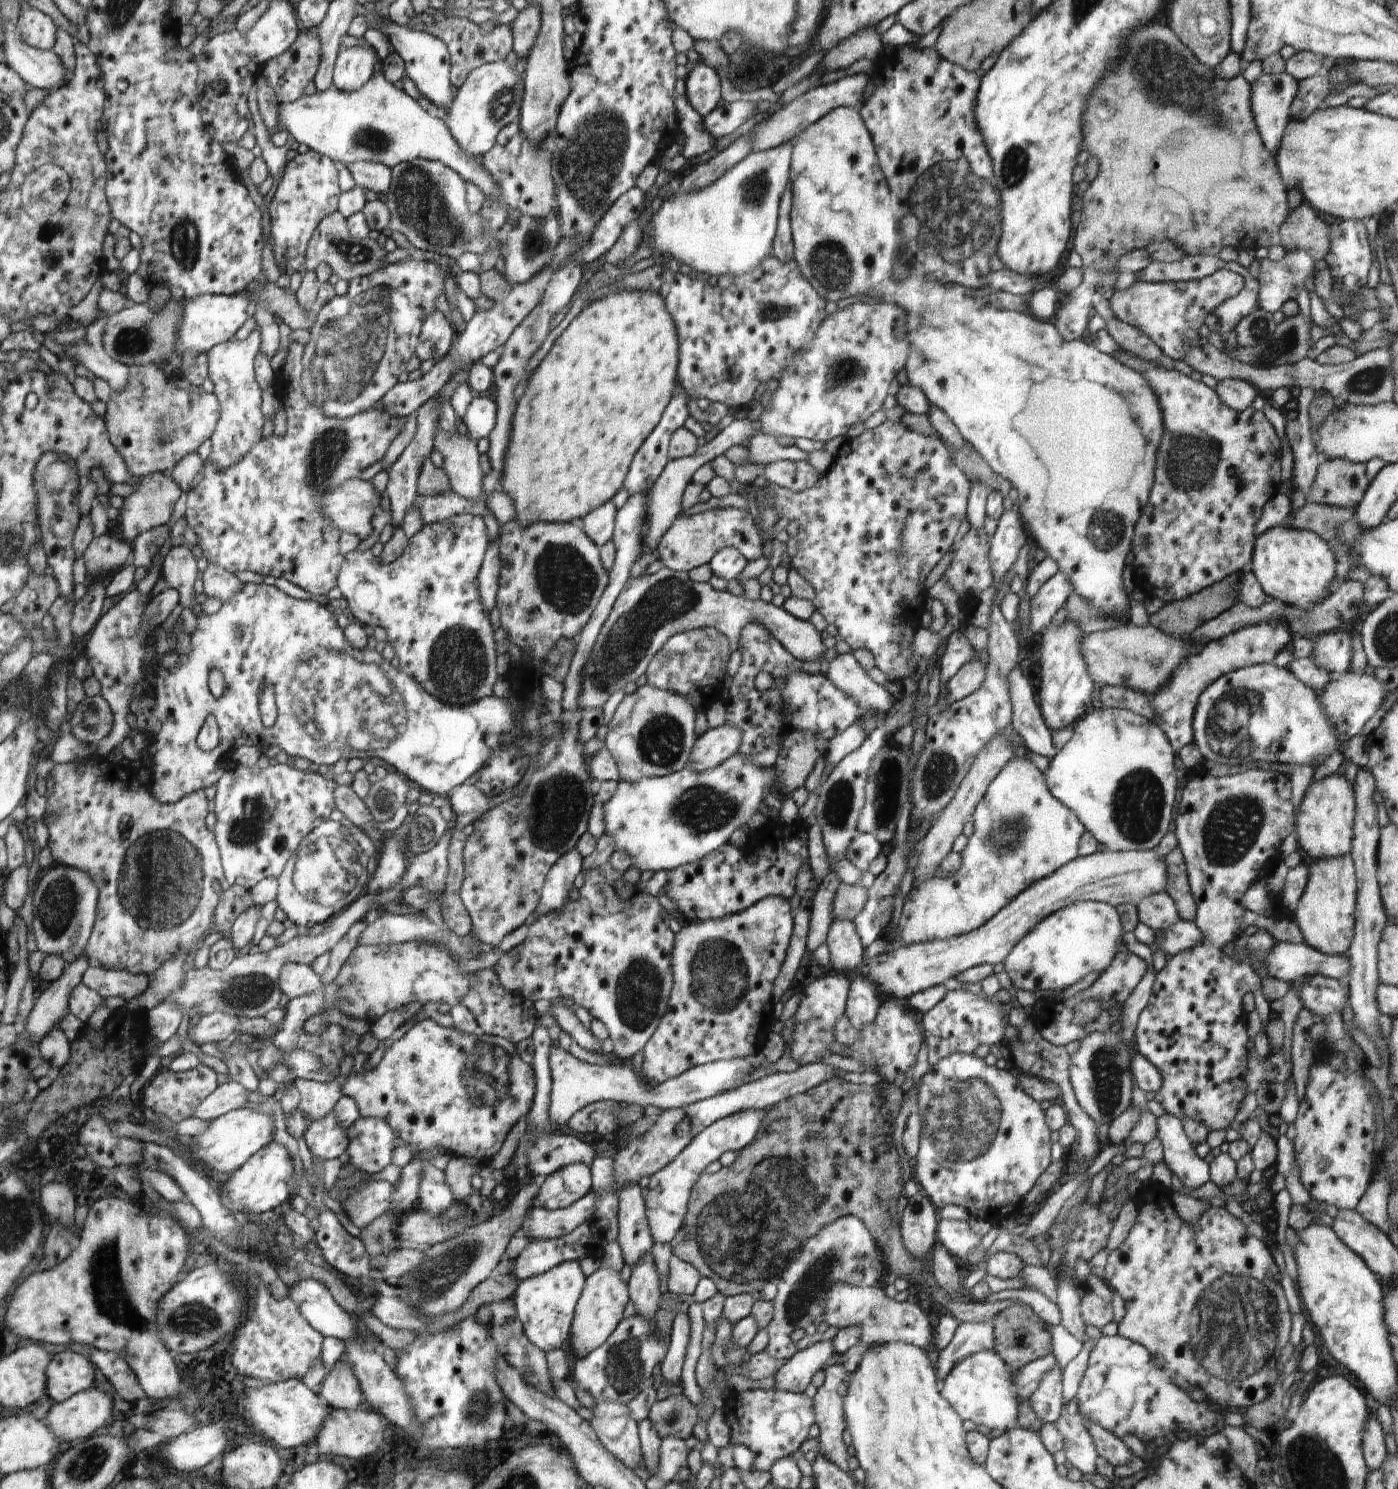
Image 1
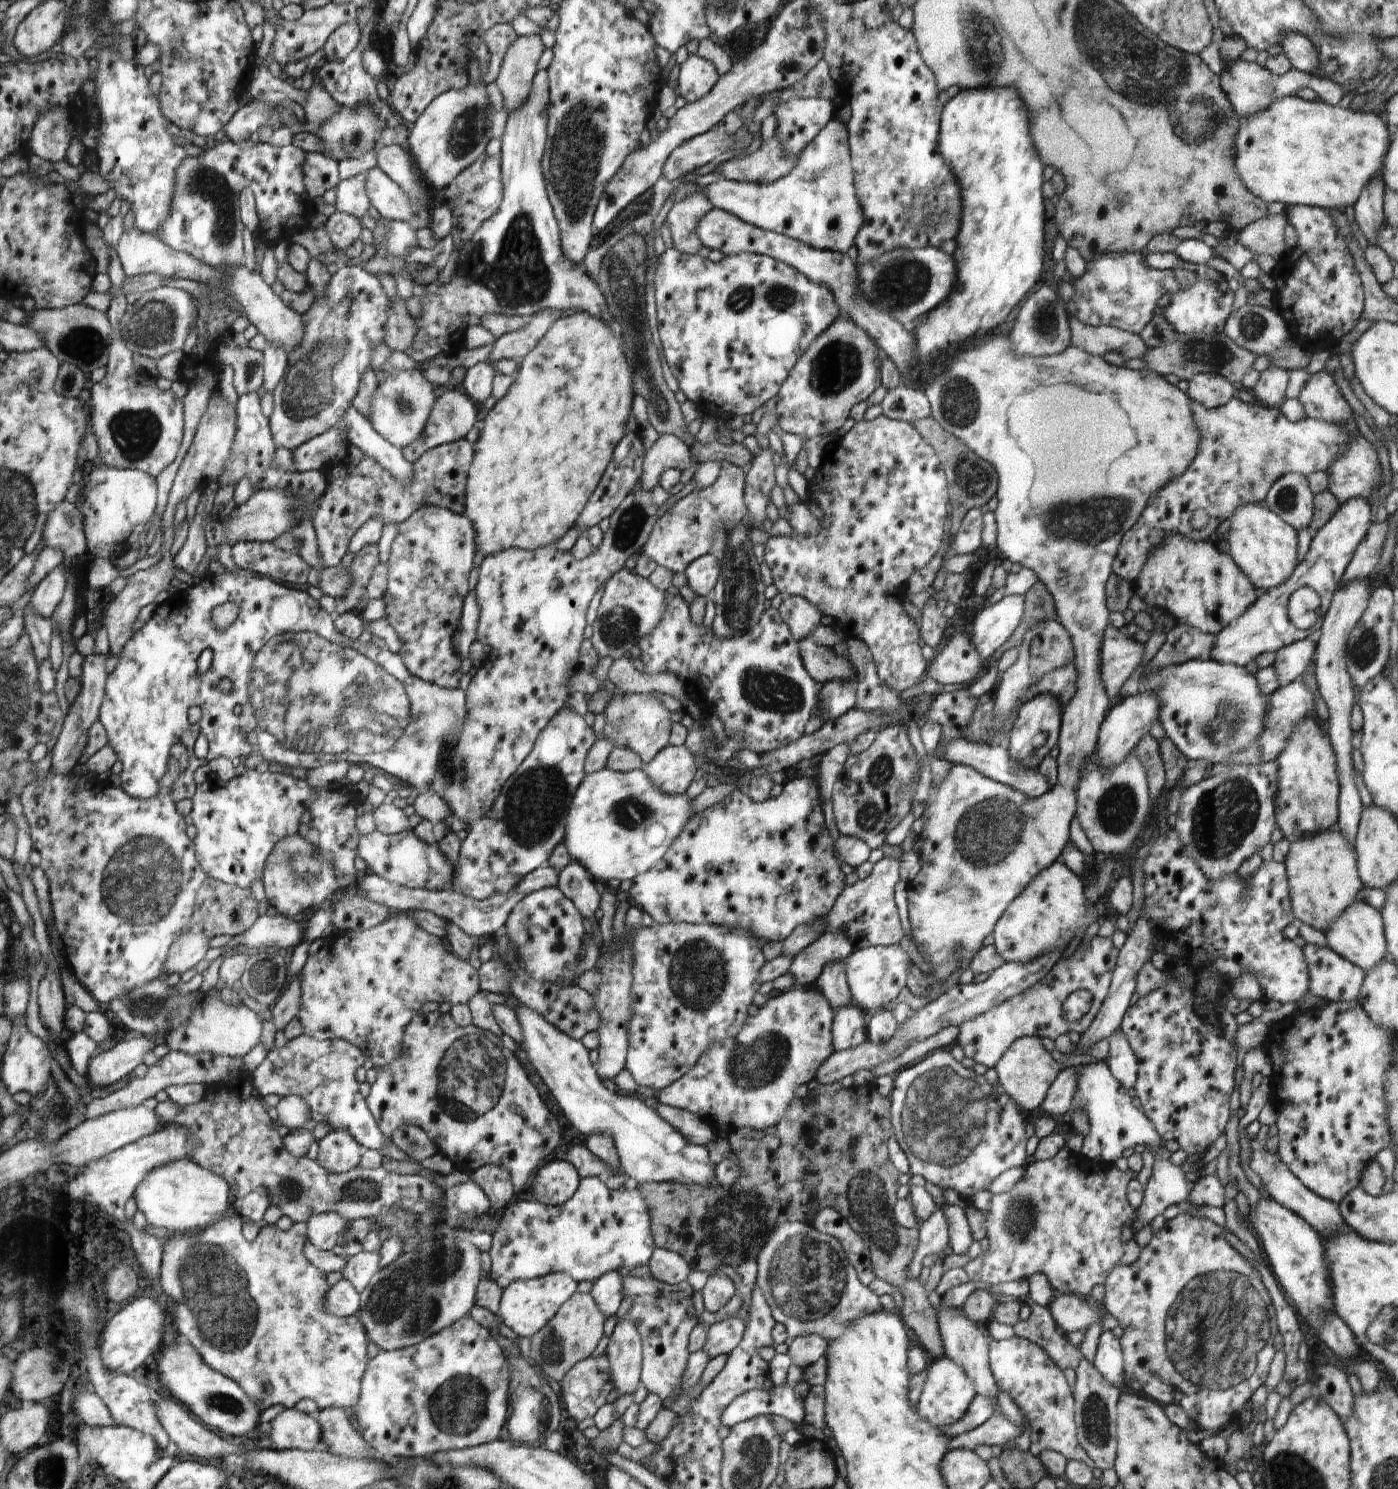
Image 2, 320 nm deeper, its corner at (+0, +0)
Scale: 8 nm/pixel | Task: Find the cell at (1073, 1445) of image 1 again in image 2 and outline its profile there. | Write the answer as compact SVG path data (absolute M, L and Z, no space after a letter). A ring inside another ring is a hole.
M998 1410L990 1420L986 1420L978 1428L952 1438L949 1450L958 1448L975 1450L977 1446L982 1444L991 1447L994 1445L1003 1446L1007 1442L1014 1442L1017 1437L1024 1433L1024 1429L1025 1426L1022 1429L1021 1426L1011 1422L1010 1418L1006 1418L1006 1414Z

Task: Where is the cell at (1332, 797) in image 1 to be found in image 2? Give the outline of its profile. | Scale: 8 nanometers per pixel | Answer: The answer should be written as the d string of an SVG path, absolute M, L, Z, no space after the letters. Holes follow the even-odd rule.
M1304 718L1302 724L1296 724L1292 738L1288 738L1284 752L1280 752L1280 758L1276 758L1275 762L1278 766L1276 825L1284 838L1292 844L1334 827L1339 816L1340 791L1336 756L1329 736L1320 728L1320 721Z

